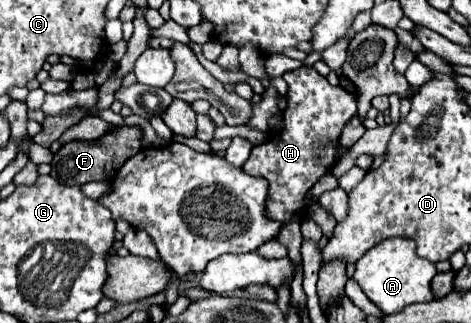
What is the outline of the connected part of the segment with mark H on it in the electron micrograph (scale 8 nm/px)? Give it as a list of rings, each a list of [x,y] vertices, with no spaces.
[[[309,66],[285,72],[283,78],[289,84],[283,128],[277,130],[269,142],[251,150],[243,170],[251,176],[263,176],[269,182],[267,216],[289,222],[293,216],[301,216],[305,192],[335,164],[341,130],[347,120],[357,114],[357,96],[341,86],[331,86],[327,78]]]

